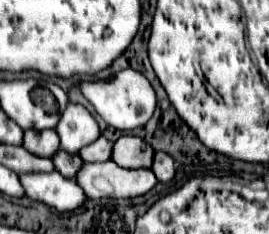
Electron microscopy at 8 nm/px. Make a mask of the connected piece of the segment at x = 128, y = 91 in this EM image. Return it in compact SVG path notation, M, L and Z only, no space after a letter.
M126 68L108 80L82 82L80 90L86 96L86 100L94 106L94 110L102 116L102 120L116 130L134 130L138 126L144 126L152 118L156 108L156 92L152 84L132 68Z

